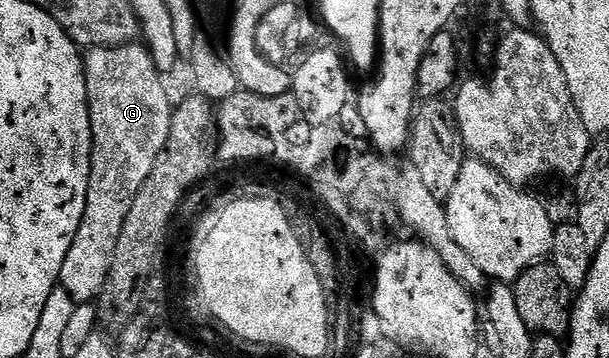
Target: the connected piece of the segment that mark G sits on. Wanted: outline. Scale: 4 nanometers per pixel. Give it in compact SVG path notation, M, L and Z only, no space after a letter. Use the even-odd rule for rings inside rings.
M142 44L104 45L92 48L86 54L85 68L87 102L91 116L89 191L85 199L85 215L81 219L81 227L77 227L73 247L69 247L69 255L65 263L61 263L59 276L59 285L76 303L94 302L105 287L109 267L113 267L113 251L117 251L117 239L121 239L121 231L133 207L133 199L137 199L137 191L141 191L145 179L149 179L149 171L153 171L153 163L157 163L157 155L161 155L169 139L173 108L168 96L165 95L160 72L155 67L154 59Z

